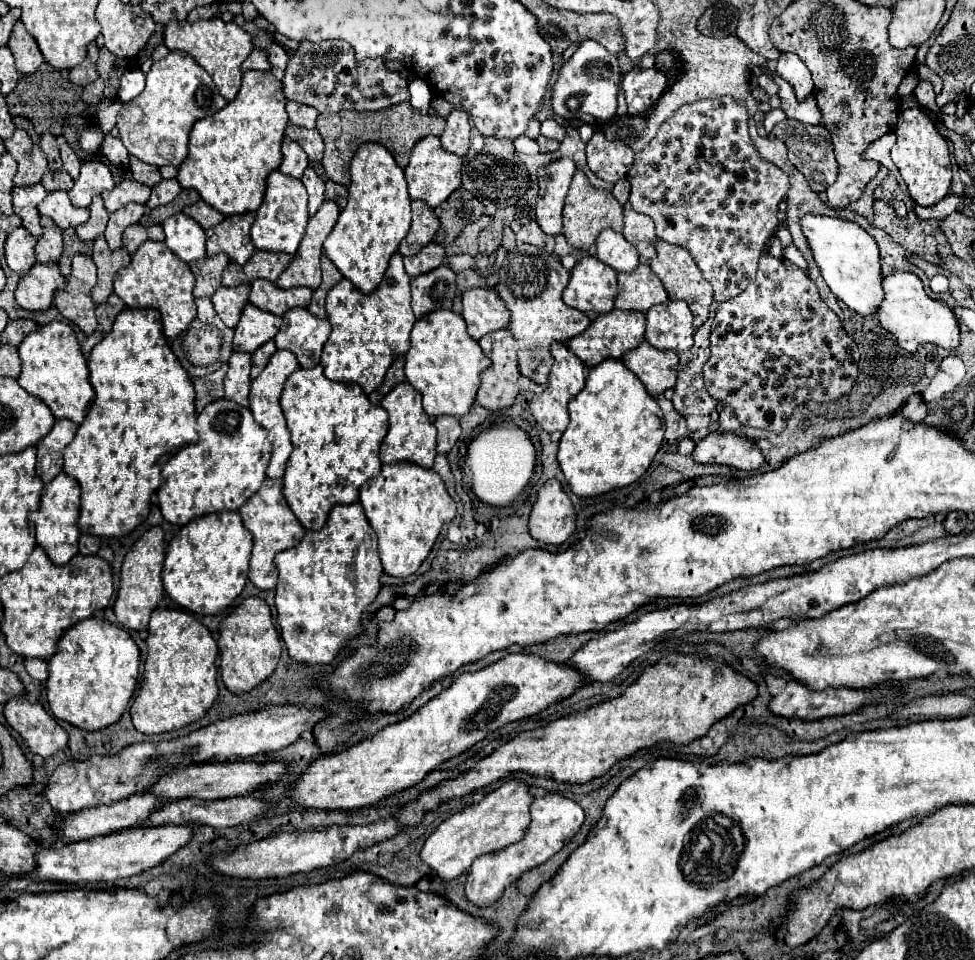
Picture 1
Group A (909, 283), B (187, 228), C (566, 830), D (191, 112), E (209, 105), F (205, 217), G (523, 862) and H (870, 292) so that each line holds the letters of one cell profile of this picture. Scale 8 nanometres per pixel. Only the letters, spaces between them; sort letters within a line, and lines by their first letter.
A
B
C G
D E
F
H

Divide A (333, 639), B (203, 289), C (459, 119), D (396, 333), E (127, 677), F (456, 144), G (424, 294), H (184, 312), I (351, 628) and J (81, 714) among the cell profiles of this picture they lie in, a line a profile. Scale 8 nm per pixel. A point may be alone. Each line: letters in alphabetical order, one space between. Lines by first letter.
A I
B
C F
D
E J
G
H

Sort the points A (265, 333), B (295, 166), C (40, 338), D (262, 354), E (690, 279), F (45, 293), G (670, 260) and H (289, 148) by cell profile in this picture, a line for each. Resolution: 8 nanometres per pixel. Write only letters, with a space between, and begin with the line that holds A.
A
B H
C
D
E G
F

